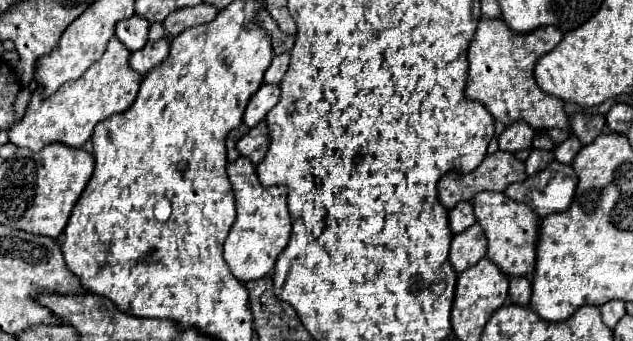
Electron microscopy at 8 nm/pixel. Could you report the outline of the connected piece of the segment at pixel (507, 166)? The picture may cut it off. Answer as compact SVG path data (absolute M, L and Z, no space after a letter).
M498 151L494 155L486 155L484 161L468 175L458 175L458 173L446 173L440 183L438 183L438 201L446 207L452 209L456 203L460 201L472 201L476 193L480 191L504 191L510 183L516 181L524 181L526 179L526 171L524 171L524 163L520 159L516 159L512 153L506 151Z

